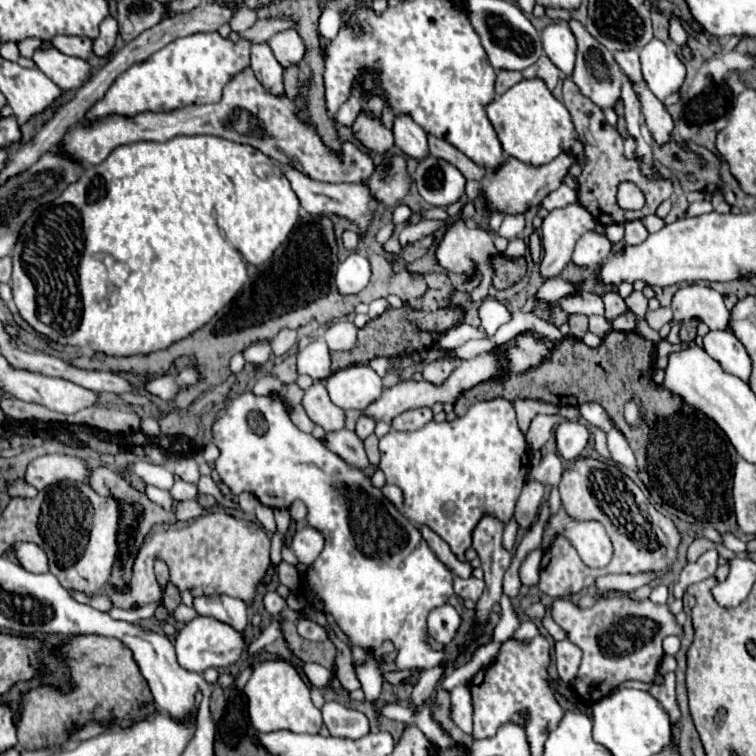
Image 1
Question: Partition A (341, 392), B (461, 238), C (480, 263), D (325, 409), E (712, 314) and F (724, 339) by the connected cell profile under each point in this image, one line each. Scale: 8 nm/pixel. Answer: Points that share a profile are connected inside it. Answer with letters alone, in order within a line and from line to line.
A
B C
D
E
F

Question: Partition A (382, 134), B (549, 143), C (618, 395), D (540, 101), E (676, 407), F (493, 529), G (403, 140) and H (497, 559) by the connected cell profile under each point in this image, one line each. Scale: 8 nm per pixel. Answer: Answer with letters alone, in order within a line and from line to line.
A
B D
C E
F H
G

